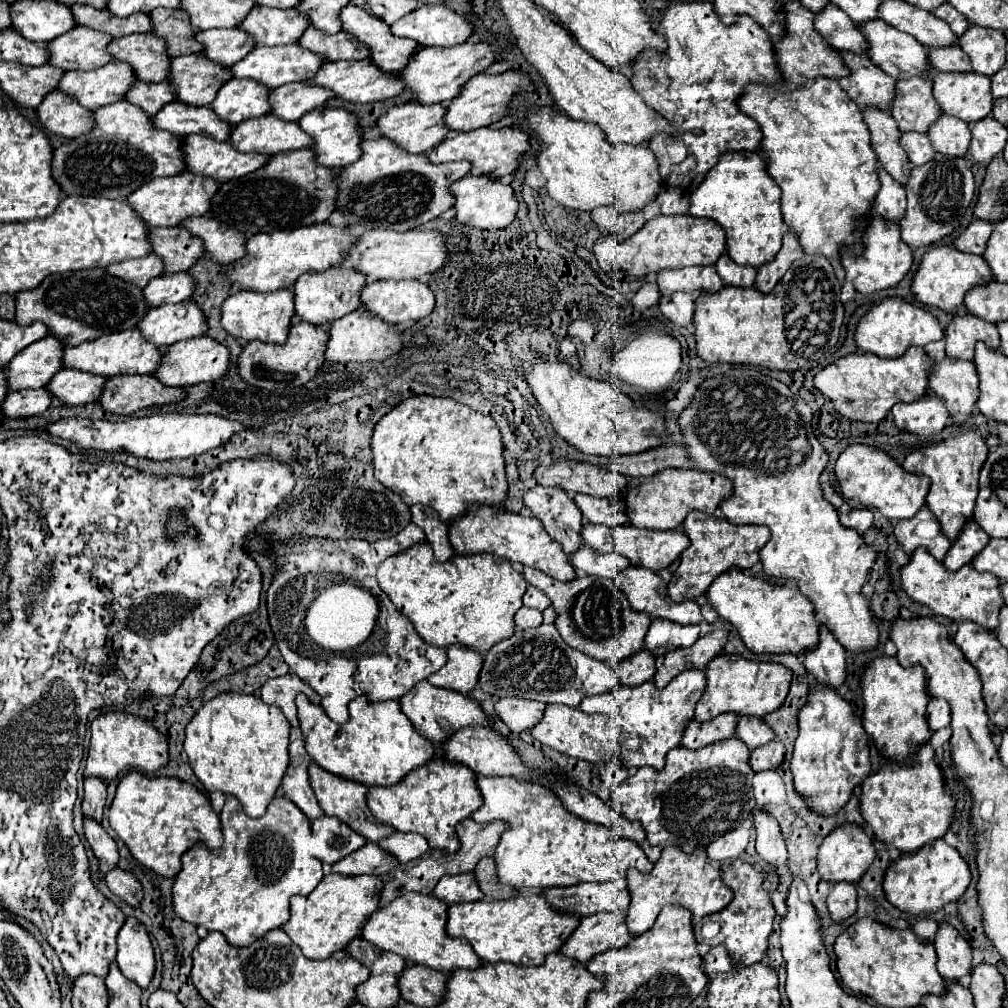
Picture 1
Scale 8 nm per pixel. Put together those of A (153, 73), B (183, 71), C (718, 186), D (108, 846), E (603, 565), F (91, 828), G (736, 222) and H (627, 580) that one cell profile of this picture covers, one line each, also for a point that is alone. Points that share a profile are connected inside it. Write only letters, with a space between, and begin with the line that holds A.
A
B
C G
D F
E
H

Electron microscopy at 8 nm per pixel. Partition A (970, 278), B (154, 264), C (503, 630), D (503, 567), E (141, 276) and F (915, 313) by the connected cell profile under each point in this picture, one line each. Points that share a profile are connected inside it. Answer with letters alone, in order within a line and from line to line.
A
B E
C D
F

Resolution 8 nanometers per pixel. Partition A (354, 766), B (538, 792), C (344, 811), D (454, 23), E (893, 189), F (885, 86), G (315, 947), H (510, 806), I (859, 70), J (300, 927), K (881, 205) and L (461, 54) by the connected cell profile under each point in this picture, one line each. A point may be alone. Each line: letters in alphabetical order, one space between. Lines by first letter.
A
B H
C
D
E K
F I
G J
L

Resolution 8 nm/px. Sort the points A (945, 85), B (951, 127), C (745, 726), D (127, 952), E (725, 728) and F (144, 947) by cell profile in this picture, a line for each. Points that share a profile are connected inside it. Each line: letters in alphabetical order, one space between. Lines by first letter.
A
B
C
D F
E

